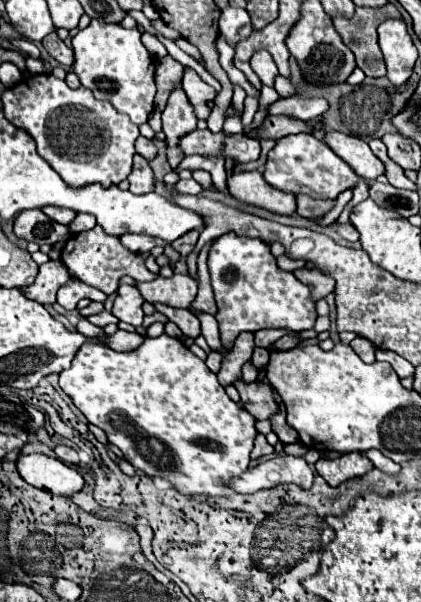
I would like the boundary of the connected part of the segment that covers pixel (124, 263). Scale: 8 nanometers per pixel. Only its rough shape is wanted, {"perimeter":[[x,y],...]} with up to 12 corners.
{"perimeter":[[99,225],[71,235],[61,261],[111,295],[123,275],[157,277],[145,259]]}

